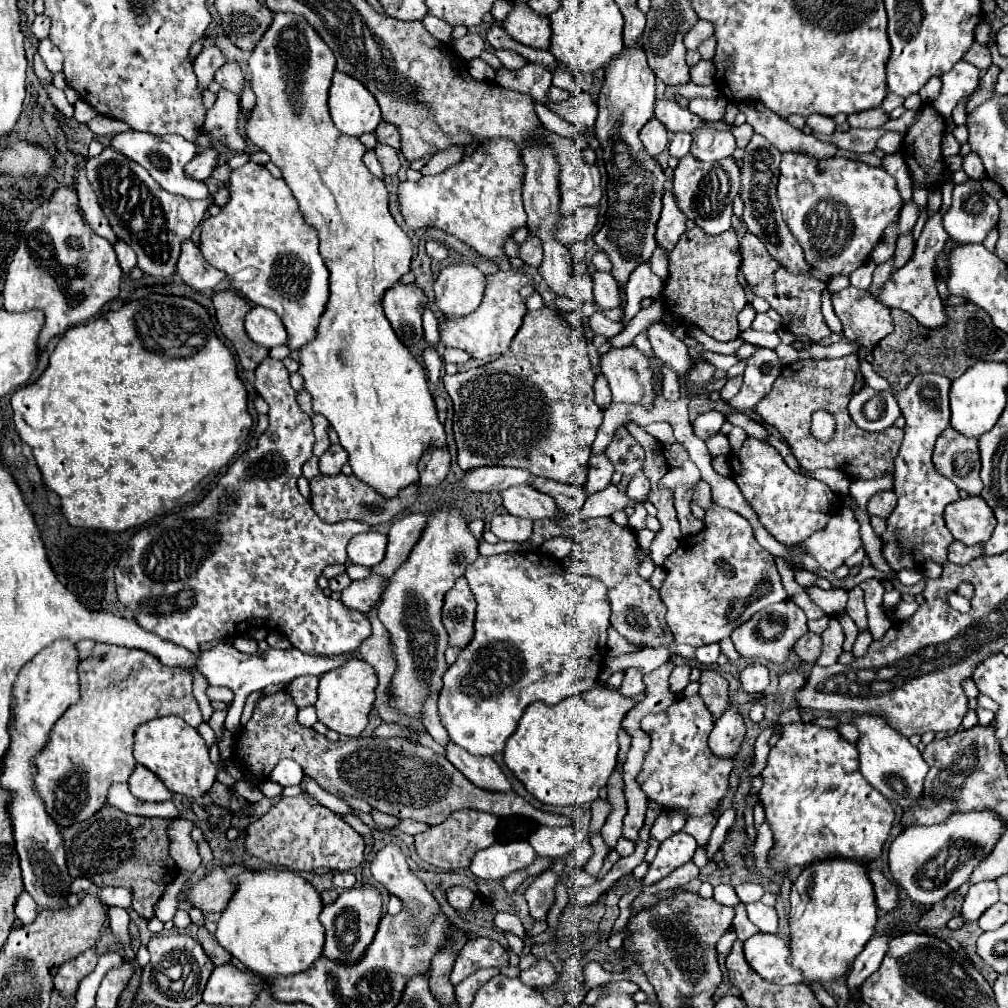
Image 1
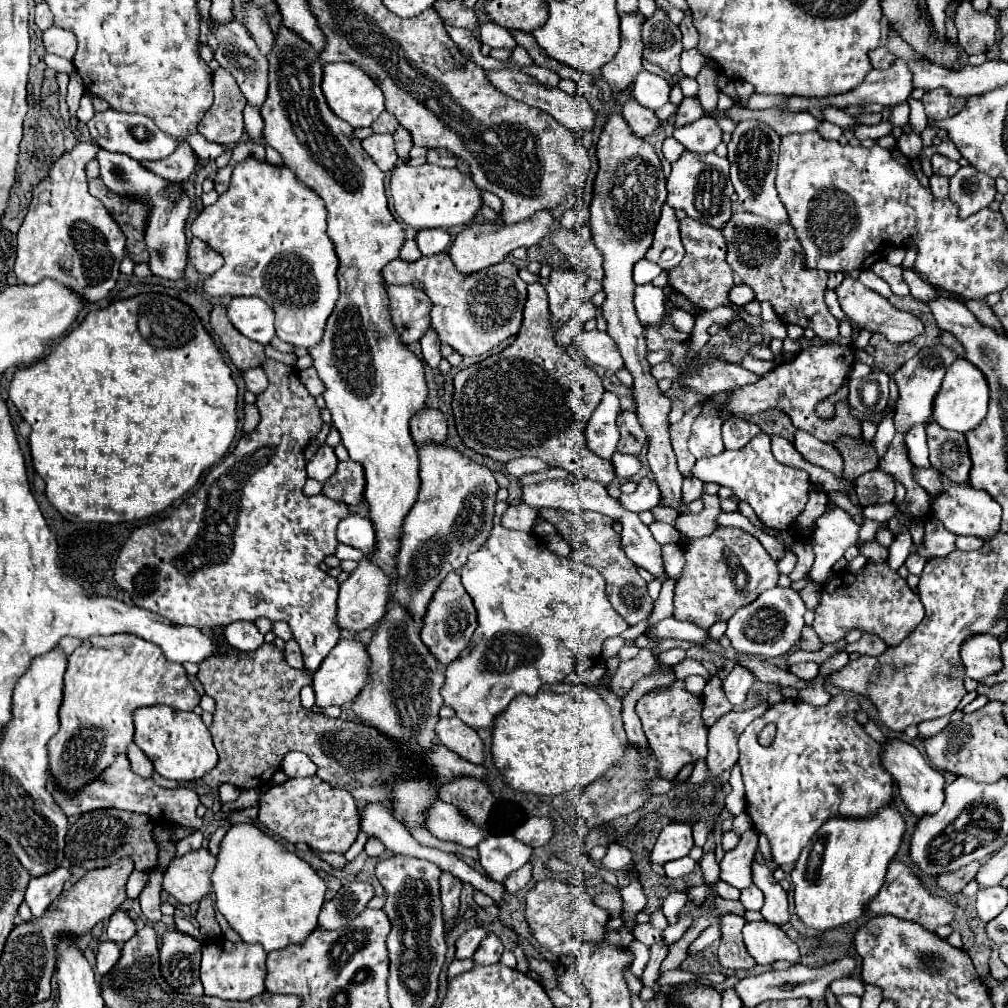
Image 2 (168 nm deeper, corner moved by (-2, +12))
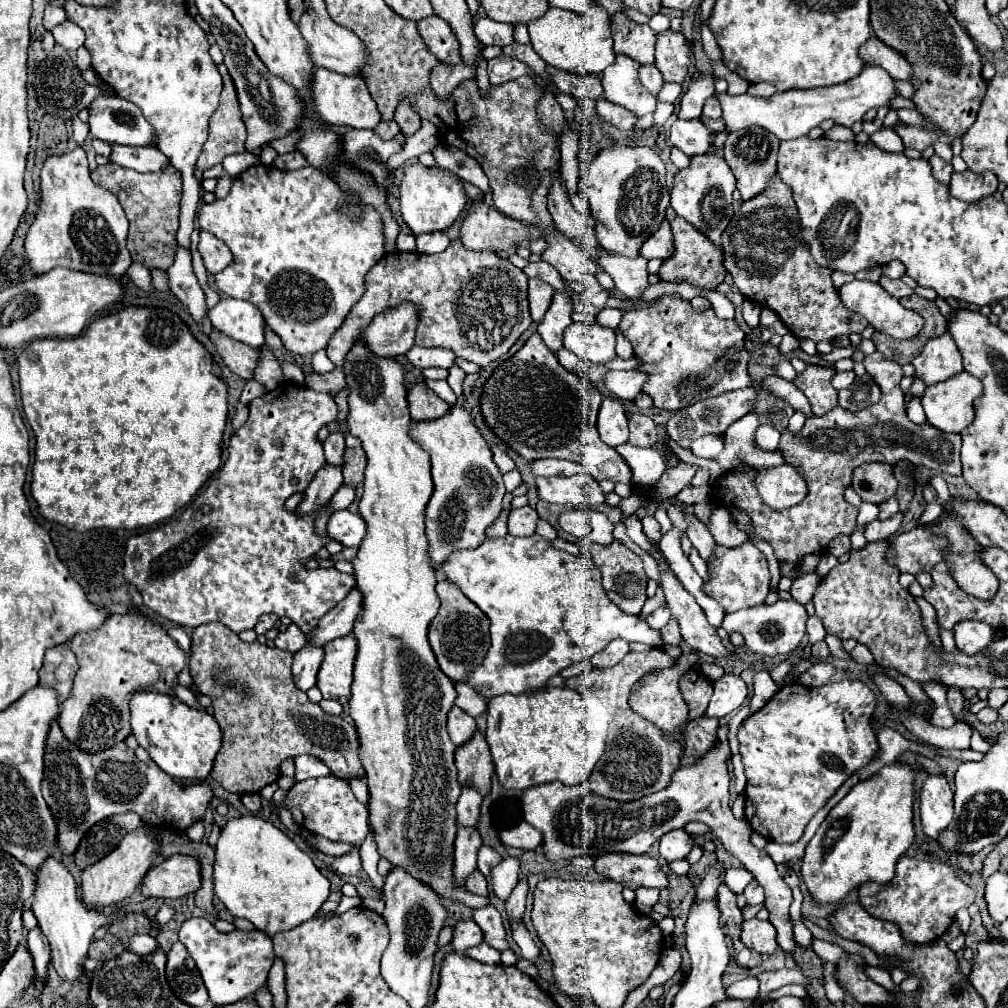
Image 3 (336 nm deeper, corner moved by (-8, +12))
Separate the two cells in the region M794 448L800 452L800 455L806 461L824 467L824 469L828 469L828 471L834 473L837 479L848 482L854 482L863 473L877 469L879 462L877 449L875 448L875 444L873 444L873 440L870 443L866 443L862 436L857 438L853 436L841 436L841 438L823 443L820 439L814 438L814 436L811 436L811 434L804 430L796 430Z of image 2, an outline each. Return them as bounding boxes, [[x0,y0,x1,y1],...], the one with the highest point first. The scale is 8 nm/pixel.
[[794,430,843,479],[829,436,879,482]]

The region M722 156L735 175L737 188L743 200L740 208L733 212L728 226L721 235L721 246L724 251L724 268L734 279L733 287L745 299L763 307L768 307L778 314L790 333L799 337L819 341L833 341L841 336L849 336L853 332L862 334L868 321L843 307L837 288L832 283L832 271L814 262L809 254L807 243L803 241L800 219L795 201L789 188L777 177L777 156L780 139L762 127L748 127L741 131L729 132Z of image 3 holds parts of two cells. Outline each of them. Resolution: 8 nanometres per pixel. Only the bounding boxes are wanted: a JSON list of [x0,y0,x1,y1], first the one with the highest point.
[[722,126,781,201],[719,177,869,343]]

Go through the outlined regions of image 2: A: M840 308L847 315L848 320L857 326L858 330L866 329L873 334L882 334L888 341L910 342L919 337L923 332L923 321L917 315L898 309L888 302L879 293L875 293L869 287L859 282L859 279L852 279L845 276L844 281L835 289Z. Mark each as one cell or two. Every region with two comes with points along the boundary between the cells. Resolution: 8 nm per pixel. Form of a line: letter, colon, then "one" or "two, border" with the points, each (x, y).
A: one

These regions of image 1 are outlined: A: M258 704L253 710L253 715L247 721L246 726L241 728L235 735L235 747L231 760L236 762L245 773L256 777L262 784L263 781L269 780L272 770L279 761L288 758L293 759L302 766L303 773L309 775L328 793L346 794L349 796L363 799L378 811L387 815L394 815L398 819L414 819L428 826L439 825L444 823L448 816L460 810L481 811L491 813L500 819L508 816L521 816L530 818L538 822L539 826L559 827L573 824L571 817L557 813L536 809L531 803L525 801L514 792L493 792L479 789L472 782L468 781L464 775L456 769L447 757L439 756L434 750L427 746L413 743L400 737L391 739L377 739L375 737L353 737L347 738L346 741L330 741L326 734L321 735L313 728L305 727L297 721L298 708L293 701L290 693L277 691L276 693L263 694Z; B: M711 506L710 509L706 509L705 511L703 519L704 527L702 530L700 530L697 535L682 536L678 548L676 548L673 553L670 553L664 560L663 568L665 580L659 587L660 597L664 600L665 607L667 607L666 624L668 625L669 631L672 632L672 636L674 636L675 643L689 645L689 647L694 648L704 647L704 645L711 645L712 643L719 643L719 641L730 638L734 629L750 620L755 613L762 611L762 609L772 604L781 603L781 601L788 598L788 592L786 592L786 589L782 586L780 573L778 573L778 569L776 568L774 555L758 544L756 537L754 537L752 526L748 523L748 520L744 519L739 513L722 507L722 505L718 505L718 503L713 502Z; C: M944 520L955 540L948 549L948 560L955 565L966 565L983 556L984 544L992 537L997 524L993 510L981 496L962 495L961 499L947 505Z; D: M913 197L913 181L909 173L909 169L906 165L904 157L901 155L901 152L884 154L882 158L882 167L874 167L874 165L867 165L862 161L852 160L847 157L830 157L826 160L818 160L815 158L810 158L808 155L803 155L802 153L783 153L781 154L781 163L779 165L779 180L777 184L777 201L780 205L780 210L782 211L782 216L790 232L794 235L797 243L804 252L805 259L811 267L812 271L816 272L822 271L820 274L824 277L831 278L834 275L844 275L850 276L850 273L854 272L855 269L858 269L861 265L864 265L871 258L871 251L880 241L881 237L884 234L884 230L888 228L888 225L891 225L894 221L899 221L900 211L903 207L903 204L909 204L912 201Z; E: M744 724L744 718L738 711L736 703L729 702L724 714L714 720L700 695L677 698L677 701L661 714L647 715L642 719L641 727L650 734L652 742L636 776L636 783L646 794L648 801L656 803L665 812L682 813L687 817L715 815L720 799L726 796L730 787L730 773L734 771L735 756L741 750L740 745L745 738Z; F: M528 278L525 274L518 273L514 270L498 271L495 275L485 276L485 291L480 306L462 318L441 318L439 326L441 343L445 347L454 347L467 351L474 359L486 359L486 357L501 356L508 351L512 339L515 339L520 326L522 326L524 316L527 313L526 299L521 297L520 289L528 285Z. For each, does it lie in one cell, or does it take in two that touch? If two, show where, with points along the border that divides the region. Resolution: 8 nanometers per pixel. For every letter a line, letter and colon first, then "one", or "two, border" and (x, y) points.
A: one
B: one
C: two, border (955, 541), (959, 540), (967, 545), (984, 543)
D: two, border (881, 168), (893, 178), (902, 204)
E: two, border (715, 720), (707, 739), (709, 749), (717, 756), (734, 758)
F: one

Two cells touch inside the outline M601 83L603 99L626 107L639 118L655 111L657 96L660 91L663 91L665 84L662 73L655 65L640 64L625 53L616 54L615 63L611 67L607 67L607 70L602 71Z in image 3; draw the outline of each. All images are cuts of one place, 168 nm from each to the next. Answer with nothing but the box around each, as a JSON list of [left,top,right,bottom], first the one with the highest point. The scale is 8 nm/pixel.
[[602,53,657,118],[639,64,664,98]]

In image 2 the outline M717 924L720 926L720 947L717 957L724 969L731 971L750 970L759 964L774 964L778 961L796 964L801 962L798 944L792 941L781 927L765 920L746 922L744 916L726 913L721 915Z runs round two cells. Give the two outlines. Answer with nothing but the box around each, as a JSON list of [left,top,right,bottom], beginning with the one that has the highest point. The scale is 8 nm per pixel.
[[717,913,757,971],[742,920,801,964]]

